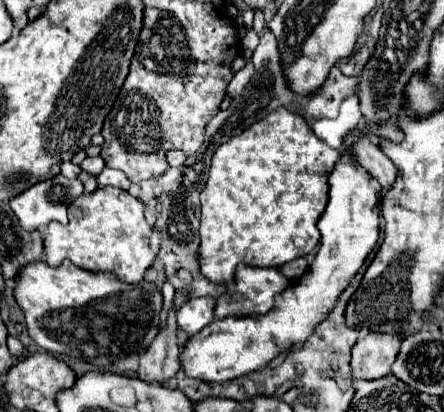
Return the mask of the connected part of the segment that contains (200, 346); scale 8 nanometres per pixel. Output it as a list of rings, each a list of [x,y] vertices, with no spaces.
[[[343,143],[341,157],[329,175],[329,201],[317,223],[321,231],[319,253],[309,271],[297,279],[285,293],[275,299],[275,307],[265,315],[215,319],[197,335],[191,335],[179,355],[179,365],[191,379],[223,383],[265,367],[271,359],[289,351],[295,343],[303,343],[313,327],[327,317],[331,305],[359,271],[379,237],[379,181],[369,175],[355,159],[355,151]]]

